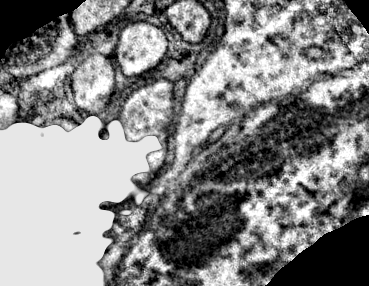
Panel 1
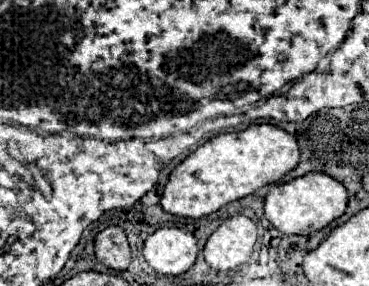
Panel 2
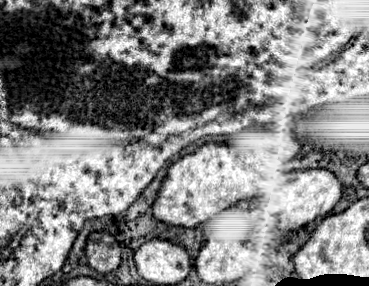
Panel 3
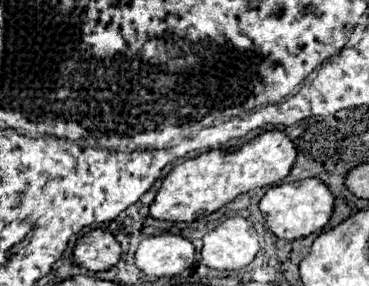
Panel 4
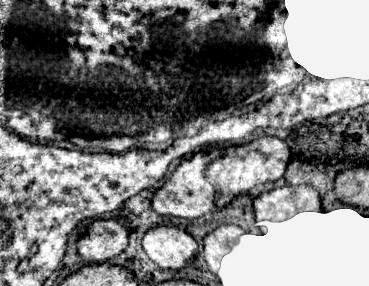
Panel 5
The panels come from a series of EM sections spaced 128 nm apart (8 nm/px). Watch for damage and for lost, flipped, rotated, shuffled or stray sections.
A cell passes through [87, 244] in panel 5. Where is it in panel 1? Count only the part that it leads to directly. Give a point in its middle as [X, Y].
[190, 19]

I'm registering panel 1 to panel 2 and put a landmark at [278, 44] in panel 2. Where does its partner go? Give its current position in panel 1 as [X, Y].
[155, 276]

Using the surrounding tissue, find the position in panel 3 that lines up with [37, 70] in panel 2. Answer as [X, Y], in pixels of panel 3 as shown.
[40, 78]

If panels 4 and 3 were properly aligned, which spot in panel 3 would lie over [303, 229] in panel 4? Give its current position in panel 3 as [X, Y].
[299, 221]

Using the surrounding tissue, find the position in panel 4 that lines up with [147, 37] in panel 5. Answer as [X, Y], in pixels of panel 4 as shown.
[147, 30]

